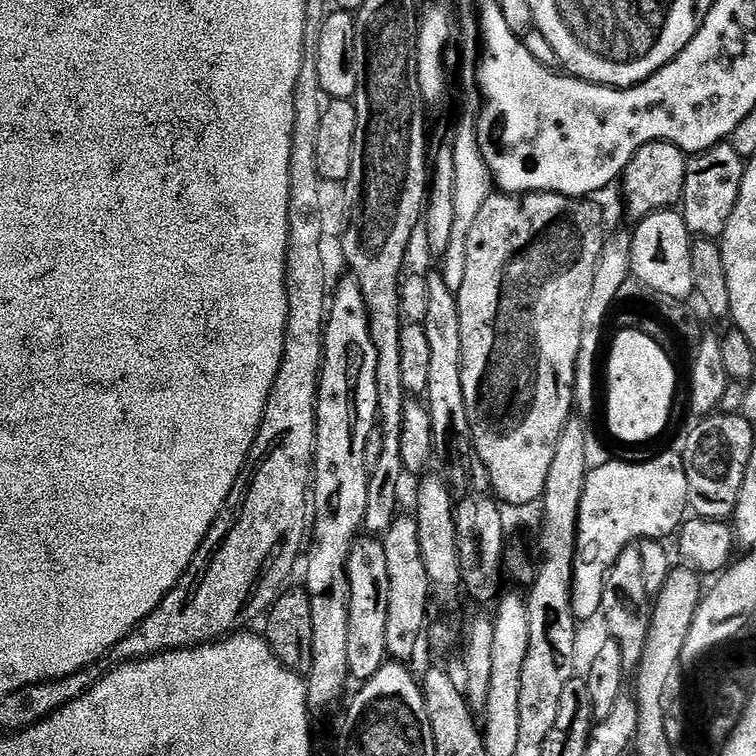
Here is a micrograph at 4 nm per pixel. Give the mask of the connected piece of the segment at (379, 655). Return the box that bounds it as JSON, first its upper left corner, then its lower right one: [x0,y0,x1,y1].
[346,539,388,682]

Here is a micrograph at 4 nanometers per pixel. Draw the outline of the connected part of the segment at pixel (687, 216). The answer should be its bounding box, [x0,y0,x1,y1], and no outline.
[680,146,745,238]

